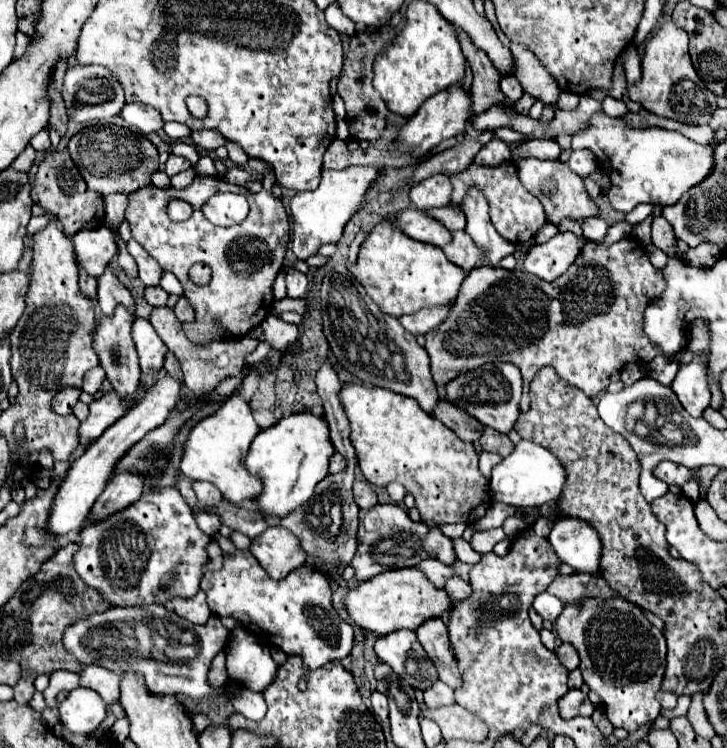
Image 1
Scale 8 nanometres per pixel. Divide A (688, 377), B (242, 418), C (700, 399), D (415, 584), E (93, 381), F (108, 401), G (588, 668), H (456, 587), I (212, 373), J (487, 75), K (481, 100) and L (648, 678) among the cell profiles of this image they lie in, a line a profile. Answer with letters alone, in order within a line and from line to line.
A C
B
D
E
F
G L
H
I
J K

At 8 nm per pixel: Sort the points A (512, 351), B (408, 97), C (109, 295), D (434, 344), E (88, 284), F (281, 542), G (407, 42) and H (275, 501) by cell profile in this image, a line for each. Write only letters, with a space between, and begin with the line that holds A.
A D
B G
C
E
F
H

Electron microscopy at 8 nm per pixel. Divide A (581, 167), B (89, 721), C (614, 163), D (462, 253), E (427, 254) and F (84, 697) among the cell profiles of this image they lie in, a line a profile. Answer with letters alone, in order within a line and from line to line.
A
B F
C
D
E

